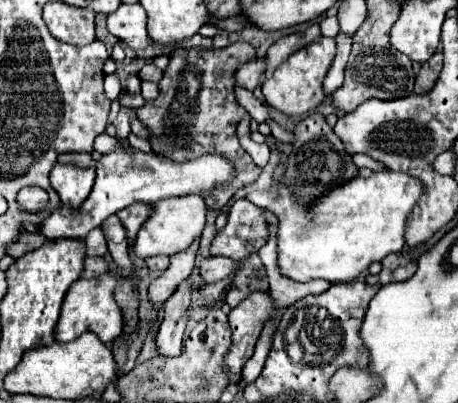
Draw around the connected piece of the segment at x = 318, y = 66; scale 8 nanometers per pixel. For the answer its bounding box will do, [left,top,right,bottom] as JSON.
[263,38,335,114]

